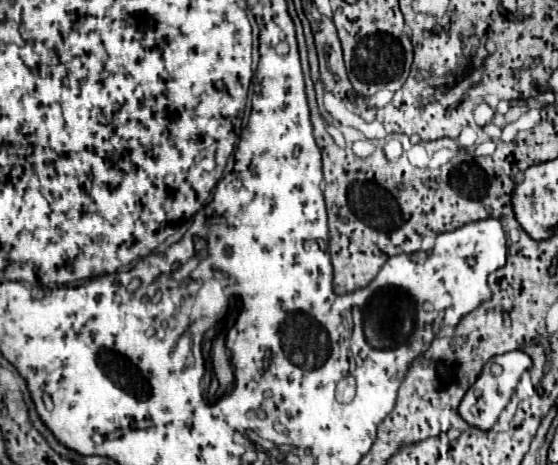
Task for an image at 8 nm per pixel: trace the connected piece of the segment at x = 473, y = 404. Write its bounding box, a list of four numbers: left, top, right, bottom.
[458,350,532,430]

